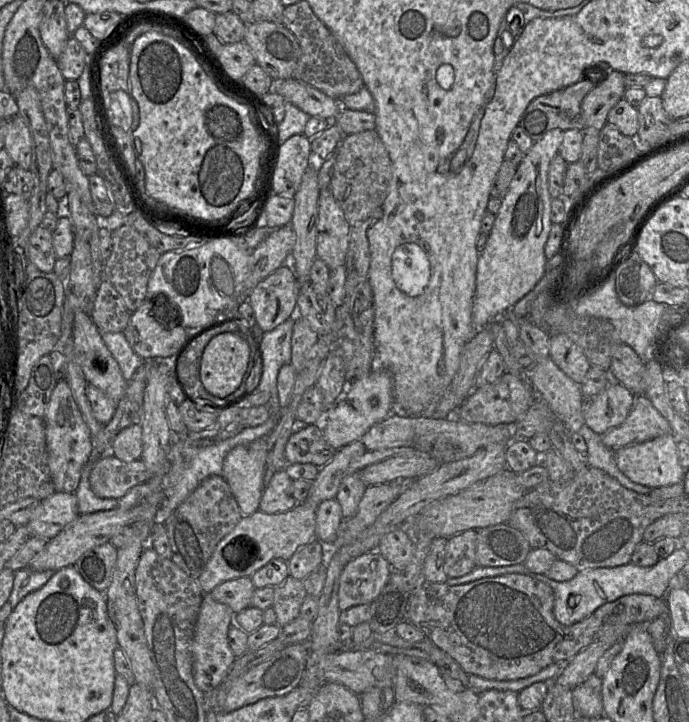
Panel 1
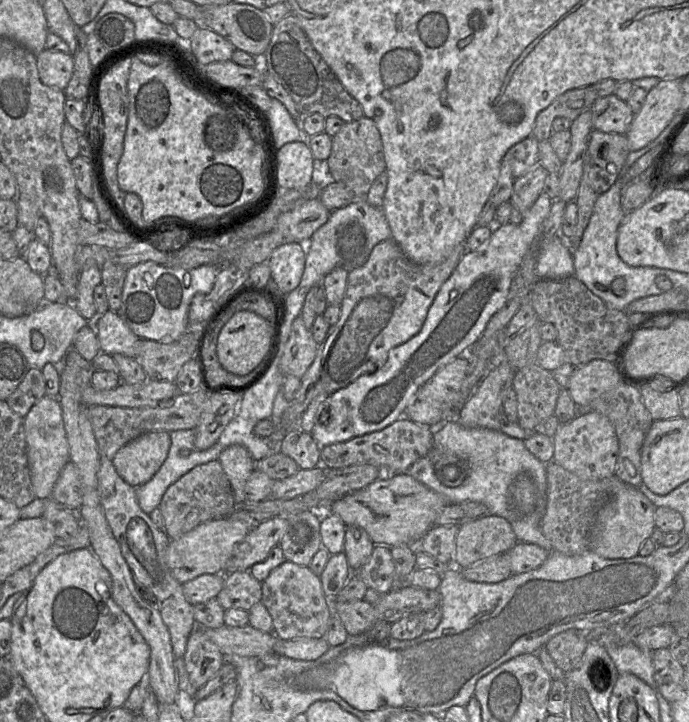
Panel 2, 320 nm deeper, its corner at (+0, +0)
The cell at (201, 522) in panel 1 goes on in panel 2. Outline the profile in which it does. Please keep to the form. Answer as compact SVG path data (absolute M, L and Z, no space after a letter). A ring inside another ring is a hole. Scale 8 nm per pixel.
M213 460L198 465L168 487L159 504L165 532L176 540L198 525L219 518L227 518L234 511L234 494L220 462Z

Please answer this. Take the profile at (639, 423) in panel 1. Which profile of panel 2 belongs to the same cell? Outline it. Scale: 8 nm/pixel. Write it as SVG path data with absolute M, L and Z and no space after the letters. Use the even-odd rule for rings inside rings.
M598 412L578 413L570 422L559 423L553 445L553 461L583 479L599 480L615 475L618 437L611 421Z

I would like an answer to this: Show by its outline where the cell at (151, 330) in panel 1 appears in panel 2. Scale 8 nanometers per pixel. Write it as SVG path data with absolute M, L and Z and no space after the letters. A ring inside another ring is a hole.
M108 310L95 319L95 334L101 352L116 353L134 358L138 354L139 338L114 312Z

